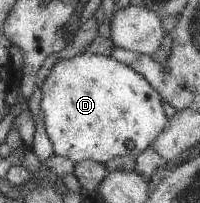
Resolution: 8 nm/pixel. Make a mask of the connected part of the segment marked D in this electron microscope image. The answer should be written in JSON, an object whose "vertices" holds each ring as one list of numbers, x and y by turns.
{"vertices":[[84,51,69,59,60,59,52,67,46,81,41,86,40,107,44,116,45,128,51,139,54,154,69,158,74,163,95,161,106,164,118,156,136,157,161,134,167,126,167,116,163,112,163,99,157,90,131,66,115,58,96,55]]}

